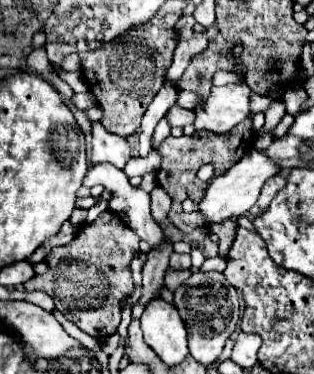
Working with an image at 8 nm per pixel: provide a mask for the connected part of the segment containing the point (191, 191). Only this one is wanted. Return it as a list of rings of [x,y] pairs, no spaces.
[[[243,121],[239,123],[235,129],[231,129],[231,133],[227,135],[217,135],[217,133],[207,133],[207,131],[197,131],[195,137],[167,137],[163,141],[163,145],[159,147],[161,155],[163,155],[163,163],[161,169],[157,173],[157,183],[171,195],[173,199],[173,207],[169,211],[169,219],[175,223],[175,227],[179,227],[185,233],[191,233],[197,227],[203,227],[203,215],[199,211],[195,213],[185,213],[181,209],[181,203],[185,199],[191,199],[193,203],[199,203],[203,199],[203,193],[207,189],[205,183],[201,183],[197,179],[197,171],[201,165],[205,163],[213,163],[217,173],[227,171],[235,161],[239,161],[245,153],[247,147],[253,145],[253,133],[251,133],[251,121]]]

